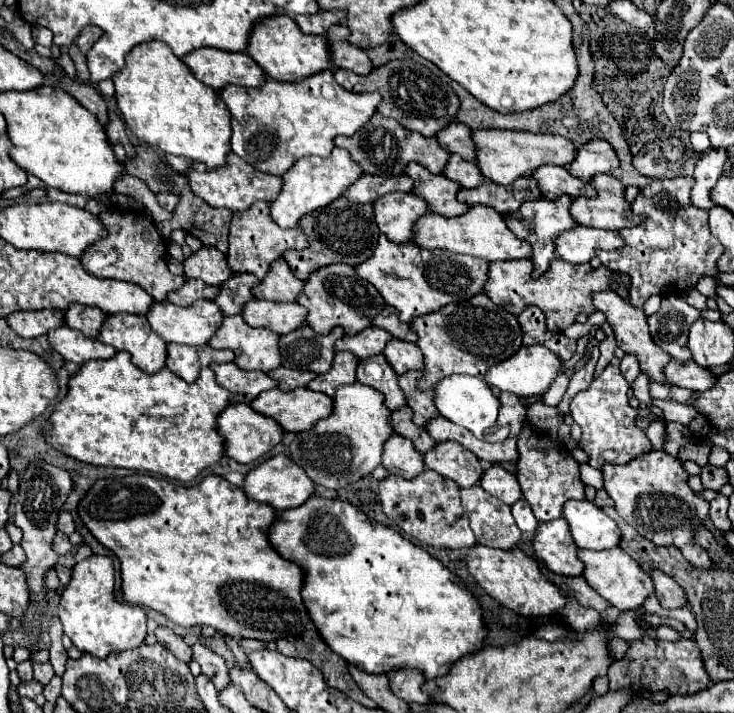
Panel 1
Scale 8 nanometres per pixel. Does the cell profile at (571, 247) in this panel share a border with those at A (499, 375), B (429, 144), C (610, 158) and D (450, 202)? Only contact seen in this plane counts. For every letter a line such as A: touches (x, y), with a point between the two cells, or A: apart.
A: apart
B: apart
C: apart
D: apart

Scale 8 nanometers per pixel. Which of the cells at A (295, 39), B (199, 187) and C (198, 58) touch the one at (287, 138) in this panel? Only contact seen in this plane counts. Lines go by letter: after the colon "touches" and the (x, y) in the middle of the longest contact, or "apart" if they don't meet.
A: touches (299, 80)
B: touches (253, 165)
C: touches (243, 87)

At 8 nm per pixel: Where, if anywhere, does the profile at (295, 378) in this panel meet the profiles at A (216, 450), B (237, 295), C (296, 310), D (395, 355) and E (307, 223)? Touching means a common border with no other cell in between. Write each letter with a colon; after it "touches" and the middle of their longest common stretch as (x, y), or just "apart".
A: apart
B: apart
C: apart
D: apart
E: apart

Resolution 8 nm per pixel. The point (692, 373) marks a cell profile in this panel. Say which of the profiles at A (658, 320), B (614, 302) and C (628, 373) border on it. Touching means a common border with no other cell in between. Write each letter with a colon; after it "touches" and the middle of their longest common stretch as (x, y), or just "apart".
A: touches (682, 360)
B: touches (665, 373)
C: apart

